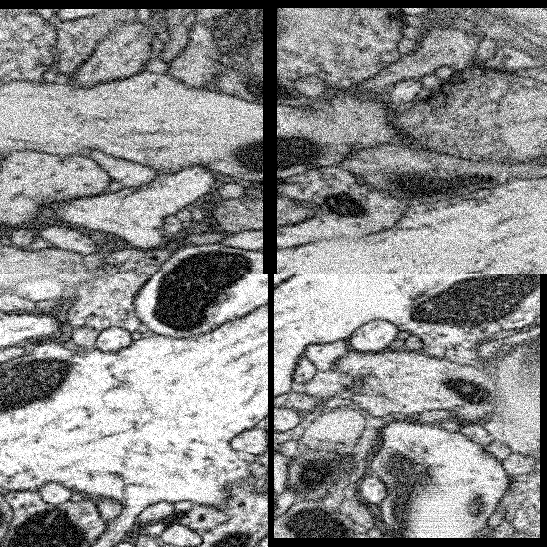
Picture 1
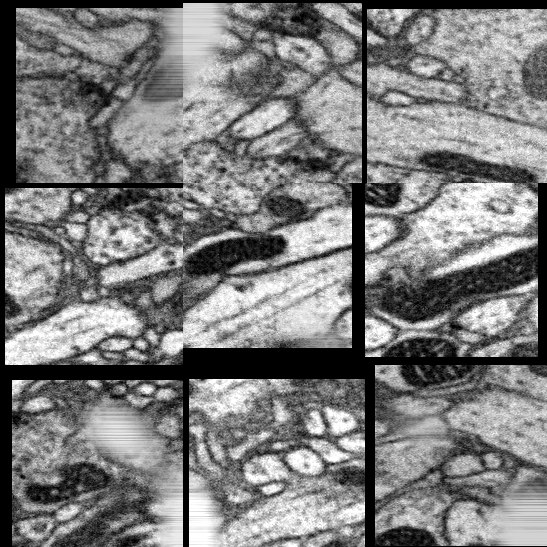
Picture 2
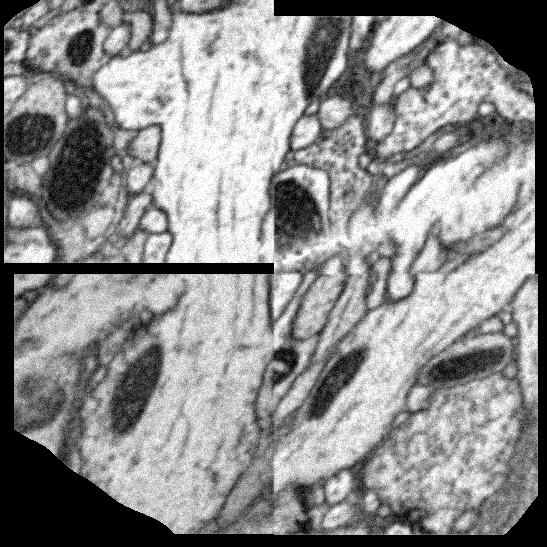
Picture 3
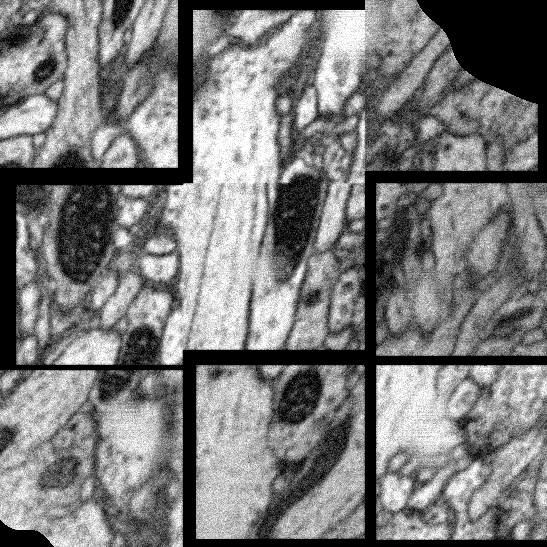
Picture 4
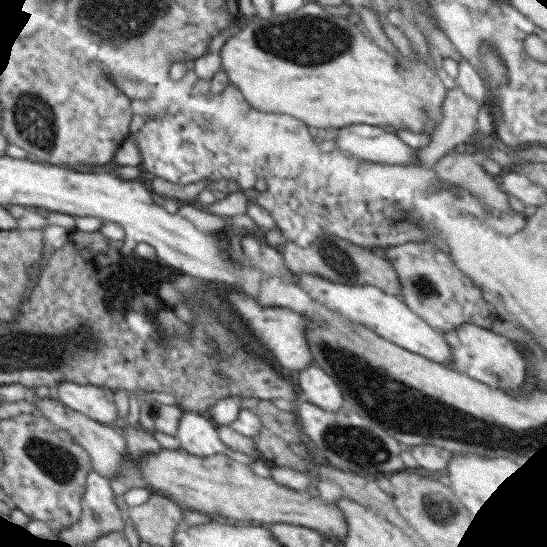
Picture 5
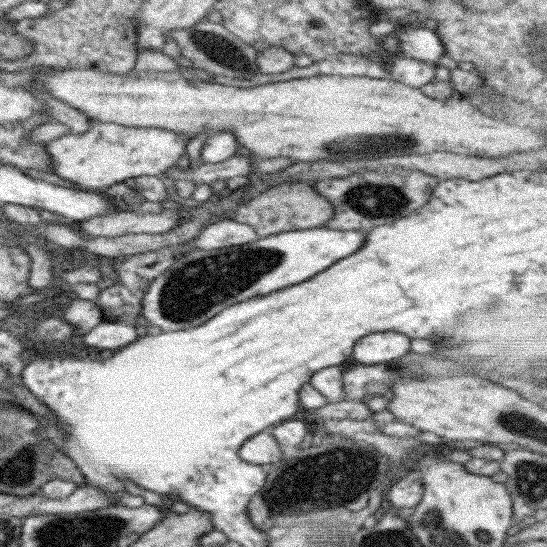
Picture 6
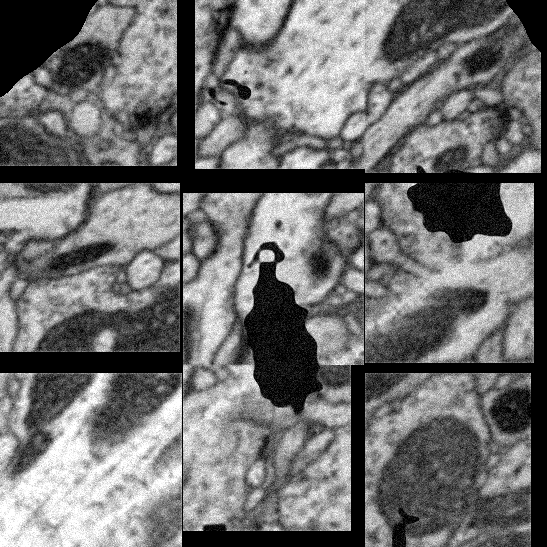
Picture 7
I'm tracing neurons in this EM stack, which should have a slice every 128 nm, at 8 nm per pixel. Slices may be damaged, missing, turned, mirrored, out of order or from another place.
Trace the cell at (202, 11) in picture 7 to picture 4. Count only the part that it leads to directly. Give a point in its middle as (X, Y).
(29, 60)

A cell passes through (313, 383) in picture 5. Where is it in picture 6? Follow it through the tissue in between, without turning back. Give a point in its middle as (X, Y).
(379, 347)

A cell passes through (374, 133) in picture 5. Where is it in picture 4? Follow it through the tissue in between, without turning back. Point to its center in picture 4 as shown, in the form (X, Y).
(425, 308)

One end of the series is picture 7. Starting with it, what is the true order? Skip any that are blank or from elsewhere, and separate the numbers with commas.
7, 1, 3, 6, 4, 2, 5

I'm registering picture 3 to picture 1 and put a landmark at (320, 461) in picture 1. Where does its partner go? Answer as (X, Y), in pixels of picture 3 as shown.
(83, 180)

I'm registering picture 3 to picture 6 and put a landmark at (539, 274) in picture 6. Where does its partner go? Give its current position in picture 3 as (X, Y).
(125, 458)

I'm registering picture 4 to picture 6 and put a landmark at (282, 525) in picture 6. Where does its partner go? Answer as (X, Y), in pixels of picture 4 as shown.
(44, 145)

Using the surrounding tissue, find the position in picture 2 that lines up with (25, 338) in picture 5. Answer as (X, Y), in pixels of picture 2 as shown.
(117, 491)

